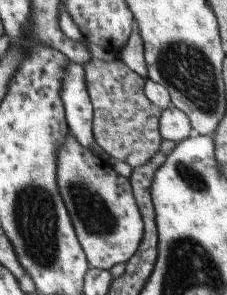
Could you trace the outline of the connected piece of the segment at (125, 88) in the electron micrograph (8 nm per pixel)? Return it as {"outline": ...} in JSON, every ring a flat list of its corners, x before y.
{"outline":[[93,58,93,61,87,63,87,67,84,68,92,105,95,109,94,135,96,141,105,153,130,164,133,170,147,165,160,152,159,149,161,149,161,143,163,143,163,135,161,135,161,115,163,113,160,107,155,105,145,93,147,79,133,71,121,59,106,62,102,59]]}

